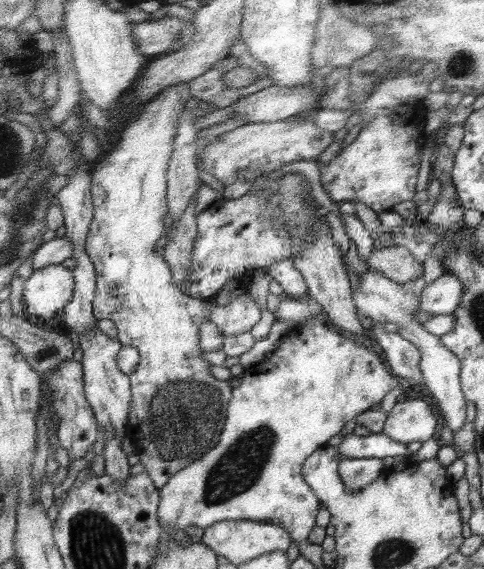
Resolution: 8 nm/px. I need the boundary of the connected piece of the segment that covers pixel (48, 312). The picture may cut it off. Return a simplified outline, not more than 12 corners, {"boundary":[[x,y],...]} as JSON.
{"boundary":[[62,264],[33,271],[24,284],[29,317],[53,318],[75,298]]}

